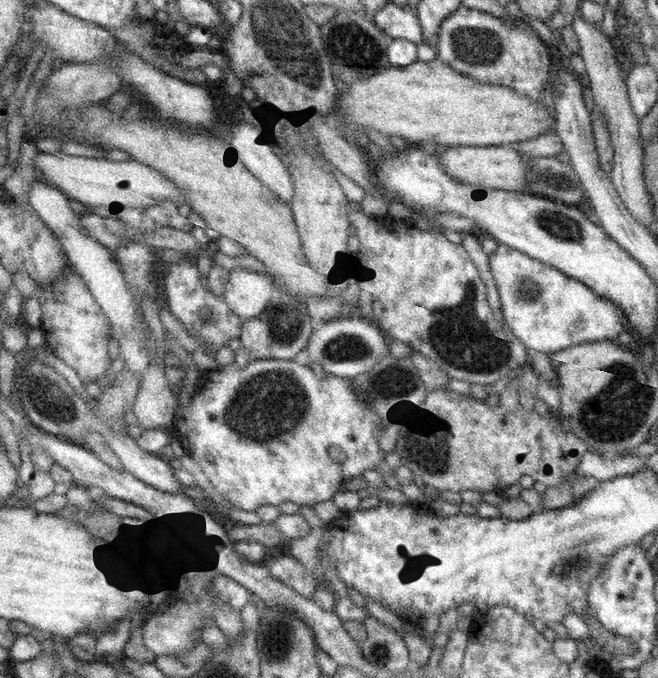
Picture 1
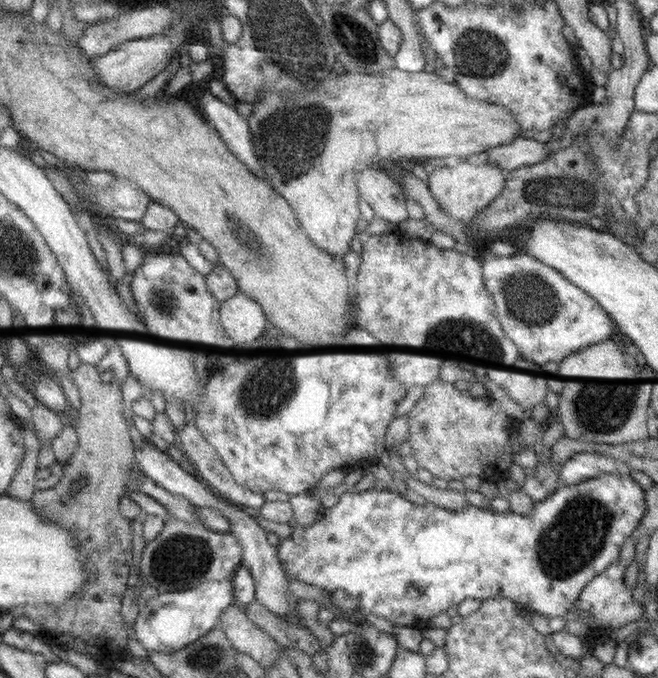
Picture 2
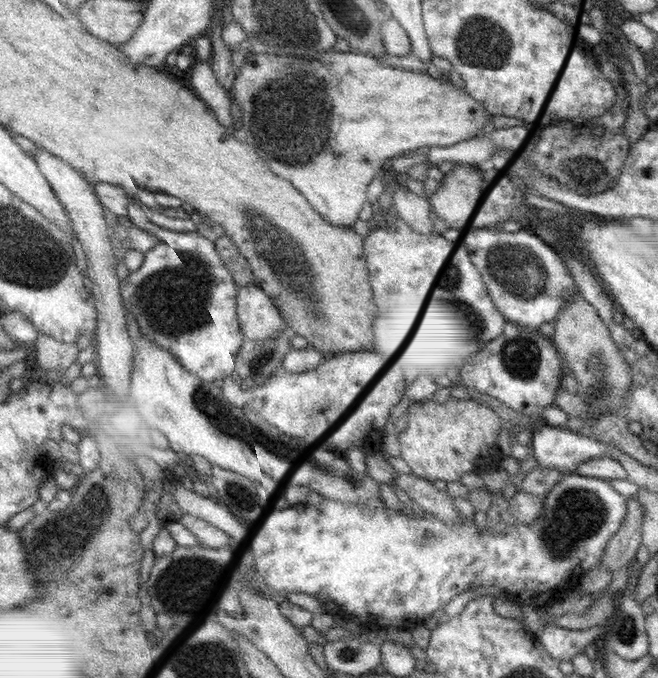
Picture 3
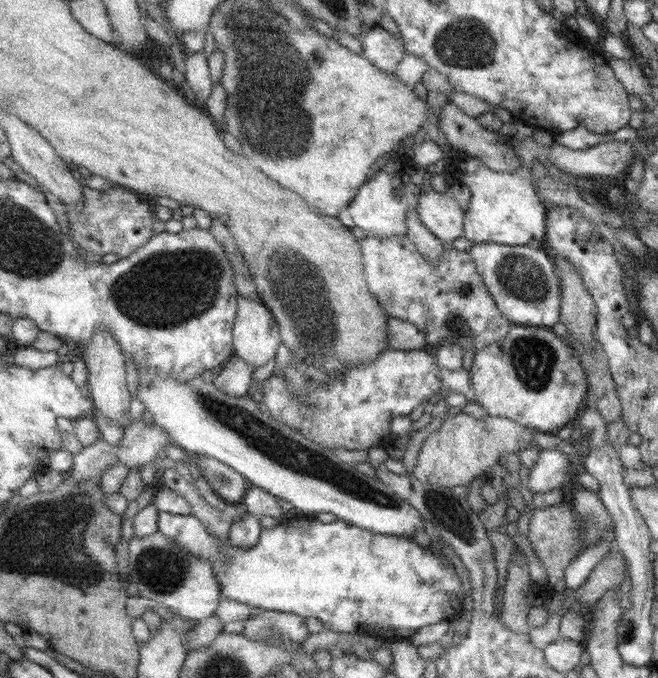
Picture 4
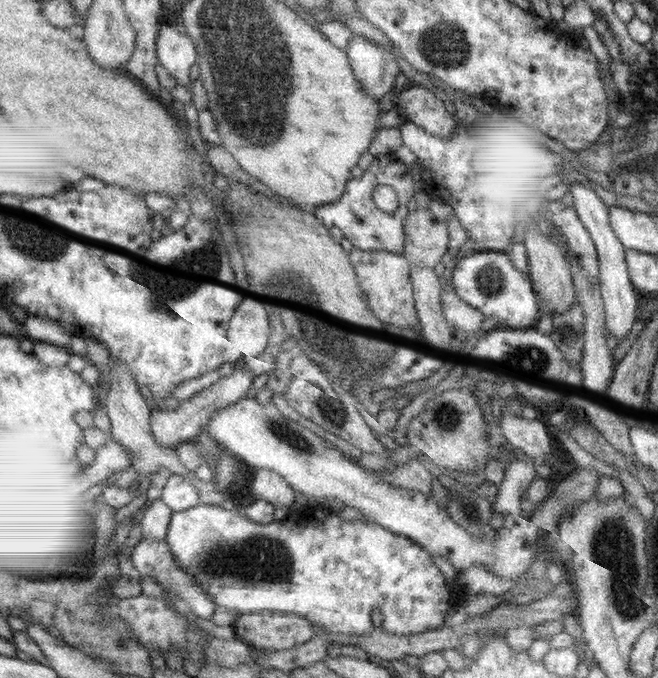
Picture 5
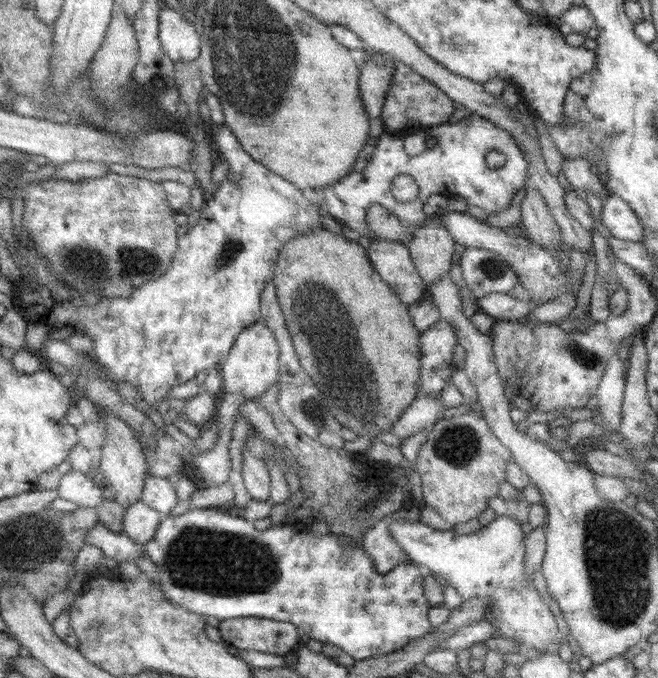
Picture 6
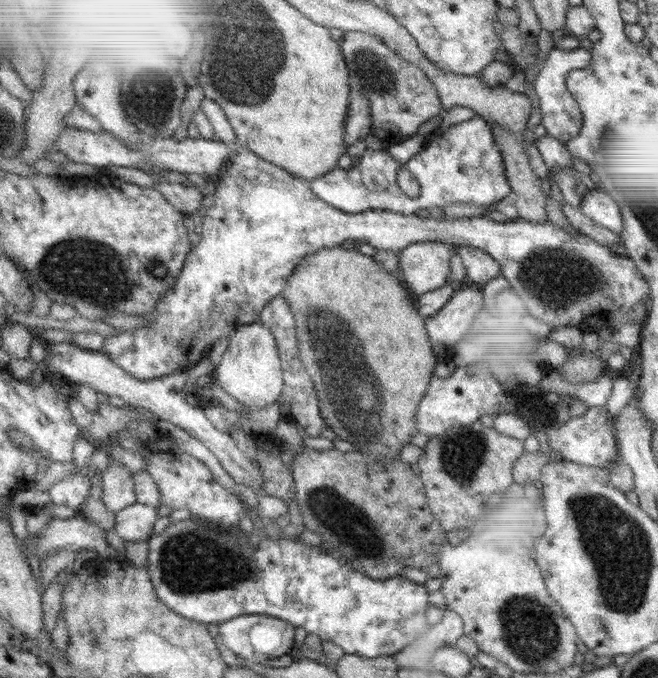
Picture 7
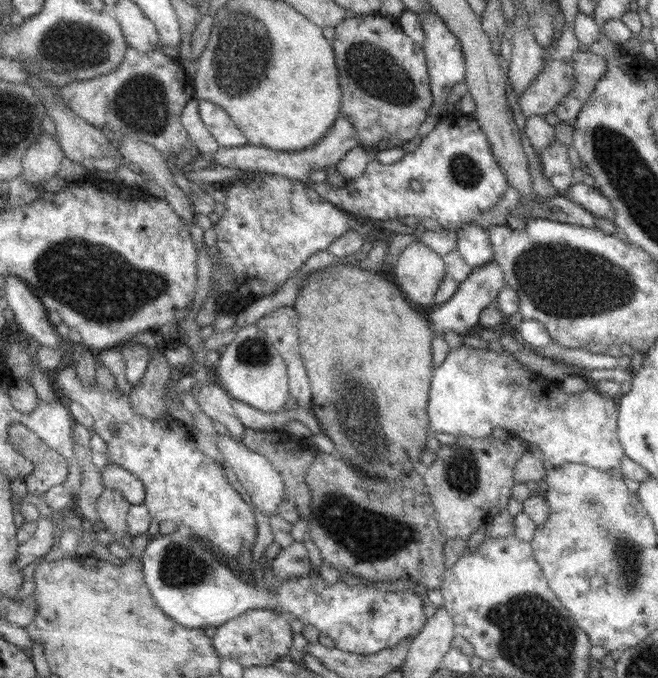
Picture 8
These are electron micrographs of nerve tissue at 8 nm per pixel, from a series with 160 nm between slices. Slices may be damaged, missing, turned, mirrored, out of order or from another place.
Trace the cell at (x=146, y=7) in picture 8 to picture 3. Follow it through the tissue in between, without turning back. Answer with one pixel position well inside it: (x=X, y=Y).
(x=203, y=82)

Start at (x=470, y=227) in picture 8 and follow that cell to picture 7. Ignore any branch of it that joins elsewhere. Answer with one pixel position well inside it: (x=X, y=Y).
(x=480, y=268)

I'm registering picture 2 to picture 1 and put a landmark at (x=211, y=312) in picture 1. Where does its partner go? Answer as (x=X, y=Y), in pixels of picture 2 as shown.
(x=201, y=327)

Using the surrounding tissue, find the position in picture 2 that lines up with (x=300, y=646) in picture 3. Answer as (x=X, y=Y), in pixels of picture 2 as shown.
(x=314, y=655)

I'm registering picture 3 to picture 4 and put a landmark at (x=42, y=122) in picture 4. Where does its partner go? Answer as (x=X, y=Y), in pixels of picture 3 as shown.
(x=48, y=132)

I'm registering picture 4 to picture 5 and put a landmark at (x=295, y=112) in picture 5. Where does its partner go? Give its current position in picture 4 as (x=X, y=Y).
(x=307, y=110)

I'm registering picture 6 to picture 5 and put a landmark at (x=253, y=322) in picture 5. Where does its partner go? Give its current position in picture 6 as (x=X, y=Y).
(x=258, y=341)

